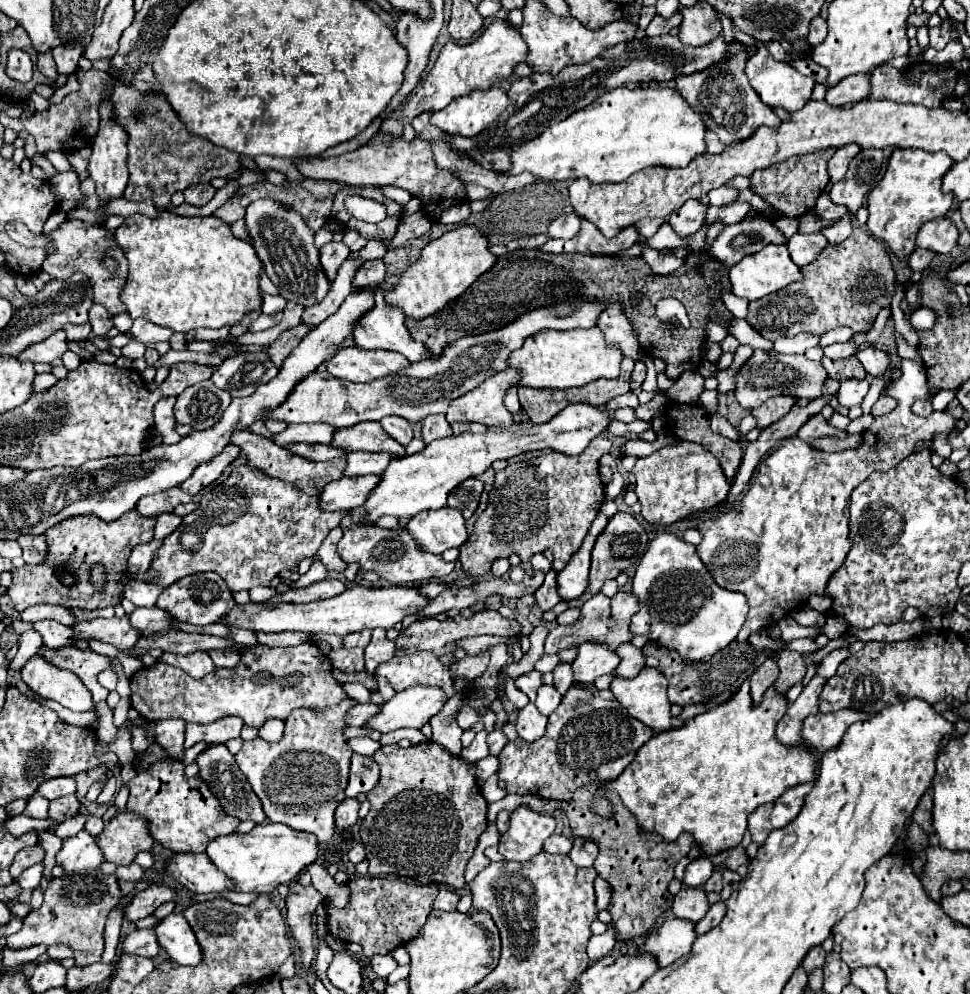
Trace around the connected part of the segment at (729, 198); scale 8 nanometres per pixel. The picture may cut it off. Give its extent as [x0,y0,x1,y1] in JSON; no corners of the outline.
[707,186,739,206]

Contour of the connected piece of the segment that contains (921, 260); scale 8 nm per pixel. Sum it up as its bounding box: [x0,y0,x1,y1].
[909,250,935,272]

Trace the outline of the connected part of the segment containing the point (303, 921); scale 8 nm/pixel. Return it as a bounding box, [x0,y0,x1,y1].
[285,882,323,968]

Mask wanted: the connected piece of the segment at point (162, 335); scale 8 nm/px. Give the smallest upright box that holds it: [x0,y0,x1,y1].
[131,318,173,344]

